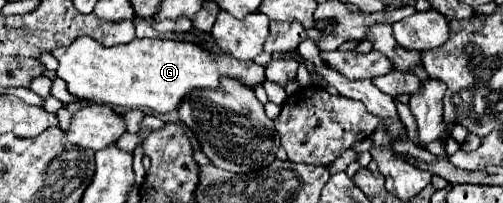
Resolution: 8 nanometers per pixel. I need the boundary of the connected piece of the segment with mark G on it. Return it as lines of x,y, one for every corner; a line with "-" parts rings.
78,37
70,47
54,49
52,53
58,59
58,77
68,83
68,91
84,101
94,103
106,103
106,105
118,105
128,109
152,109
156,113
170,113
176,111
182,103
182,97
186,93
192,93
194,89
218,89
222,79
236,79
248,87
262,85
266,81
264,67
256,65
254,61
238,61
230,55
218,55
208,49
202,49
194,43
182,43
172,39
132,39
126,45
114,45
114,47
102,47
98,41
90,37

